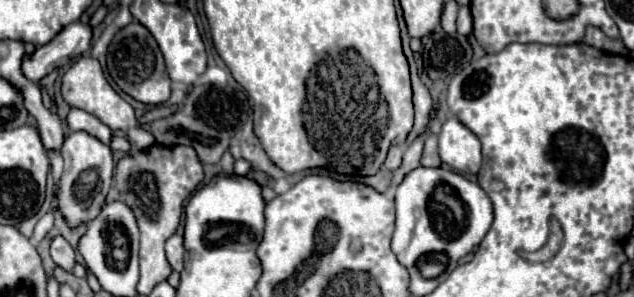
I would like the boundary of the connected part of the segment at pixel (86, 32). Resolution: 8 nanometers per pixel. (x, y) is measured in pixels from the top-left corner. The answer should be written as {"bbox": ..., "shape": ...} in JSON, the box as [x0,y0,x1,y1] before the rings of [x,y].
{"bbox":[22,22,92,82],"shape":[[[82,22],[68,24],[52,42],[40,46],[30,58],[24,58],[22,64],[24,76],[30,78],[32,82],[38,82],[52,70],[68,66],[90,48],[90,40],[92,40],[90,24]]]}

